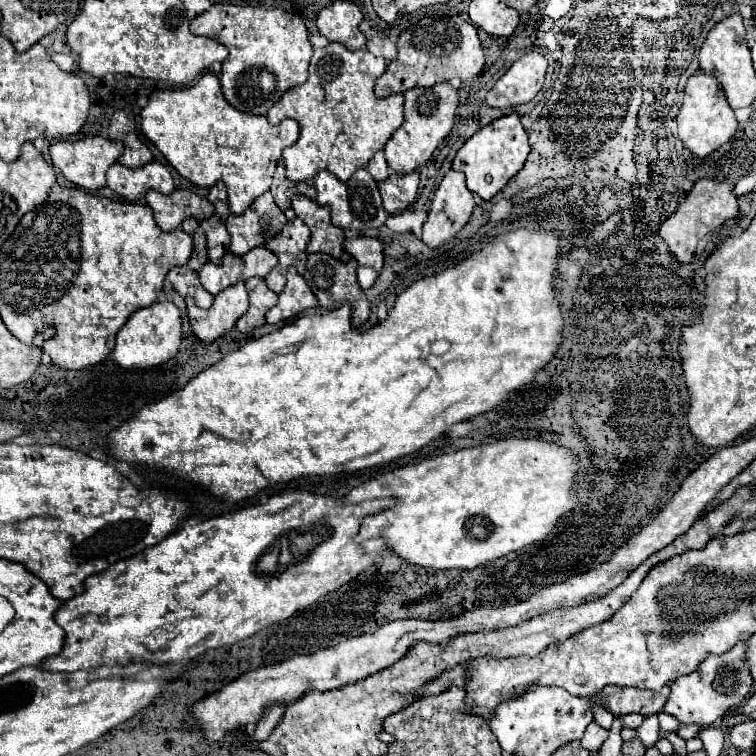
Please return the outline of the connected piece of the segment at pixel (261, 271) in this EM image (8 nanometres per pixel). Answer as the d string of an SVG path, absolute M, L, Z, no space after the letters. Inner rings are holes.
M261 245L257 249L251 249L245 257L233 257L231 253L227 253L221 265L213 265L211 261L207 261L199 273L199 279L201 285L211 295L217 295L219 291L239 281L247 281L251 277L265 279L275 265L277 265L277 257L267 247Z

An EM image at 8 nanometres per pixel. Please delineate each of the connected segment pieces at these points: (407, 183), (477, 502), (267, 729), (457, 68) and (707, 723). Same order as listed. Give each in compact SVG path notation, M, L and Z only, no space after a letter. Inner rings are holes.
M413 171L409 175L391 173L385 181L379 181L379 193L383 197L383 209L389 215L405 211L417 197L419 175Z
M505 439L423 459L421 463L381 473L375 479L353 487L343 497L343 501L359 503L363 499L381 497L393 497L397 501L391 509L367 515L361 521L361 529L355 539L357 543L369 537L381 537L389 551L411 565L435 571L475 569L511 551L543 541L563 511L569 511L577 505L577 493L573 491L577 467L579 465L571 451L555 443L541 439Z
M273 705L273 707L269 707L269 709L265 709L265 715L259 719L259 723L257 723L257 729L255 729L255 739L257 741L261 741L261 739L267 739L269 737L269 733L275 729L275 725L279 723L279 719L283 717L283 713L285 713L285 705L281 707L281 705Z
M461 17L423 19L415 27L409 27L399 35L397 47L399 47L397 59L387 65L387 71L375 83L377 97L405 93L407 89L413 87L431 87L435 83L451 81L453 77L467 81L479 75L485 65L485 55L481 41L477 37L477 29L475 25L463 21Z
M737 643L729 653L721 657L707 657L697 671L677 677L675 683L669 683L669 699L663 707L667 715L679 719L679 723L689 725L695 723L699 727L711 727L719 717L723 717L729 709L737 707L753 687L753 679L745 673L745 643Z

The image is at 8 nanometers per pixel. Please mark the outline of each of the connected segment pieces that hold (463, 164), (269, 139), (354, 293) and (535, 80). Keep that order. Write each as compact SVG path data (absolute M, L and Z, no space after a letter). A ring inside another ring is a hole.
M509 113L501 119L495 119L493 123L479 129L455 155L453 169L463 171L467 175L467 187L479 195L483 201L489 201L493 195L497 195L511 177L515 177L521 167L527 161L531 147L527 143L527 133L515 113ZM491 177L491 183L487 181Z
M213 73L203 75L191 87L153 91L149 95L147 107L141 111L141 131L183 179L191 181L197 187L213 187L217 181L223 181L229 193L229 209L235 215L241 215L259 195L269 191L271 177L283 149L299 139L299 123L295 119L285 119L279 125L269 125L269 121L261 115L241 113L231 107L221 93L217 75Z
M311 253L309 259L307 259L307 271L305 271L305 281L309 285L309 289L313 291L313 295L317 297L319 305L323 309L337 309L341 307L343 303L349 303L349 307L353 307L353 325L355 327L361 327L367 317L369 317L369 301L363 293L363 289L357 285L357 261L355 259L349 259L347 263L331 257L331 255L325 255L325 253Z
M525 53L487 93L485 103L495 109L505 109L529 103L543 87L547 59L541 53Z

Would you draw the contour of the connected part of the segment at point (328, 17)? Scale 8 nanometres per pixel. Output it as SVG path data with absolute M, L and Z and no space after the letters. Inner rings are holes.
M335 1L319 11L317 27L329 41L337 41L347 49L361 49L365 45L365 35L359 31L361 19L363 13L355 3Z

